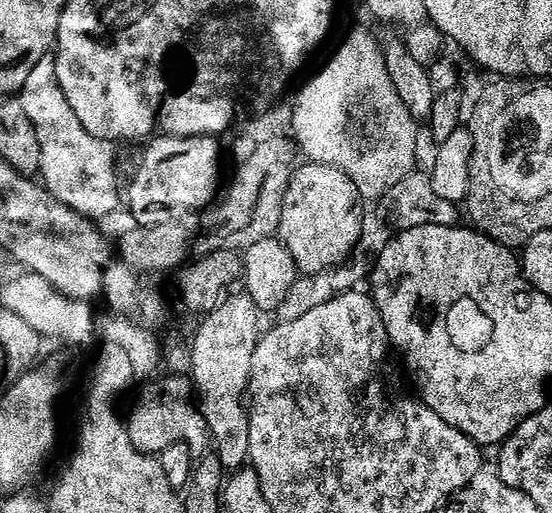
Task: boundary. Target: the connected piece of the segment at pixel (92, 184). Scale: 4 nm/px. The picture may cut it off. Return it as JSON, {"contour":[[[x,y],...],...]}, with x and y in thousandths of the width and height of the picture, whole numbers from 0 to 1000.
{"contour":[[[94,101],[78,107],[60,127],[31,187],[67,265],[72,355],[111,396],[143,417],[167,427],[192,425],[219,392],[217,378],[216,384],[212,380],[207,326],[210,285],[197,273],[178,271],[149,248],[103,162],[101,119]]]}

